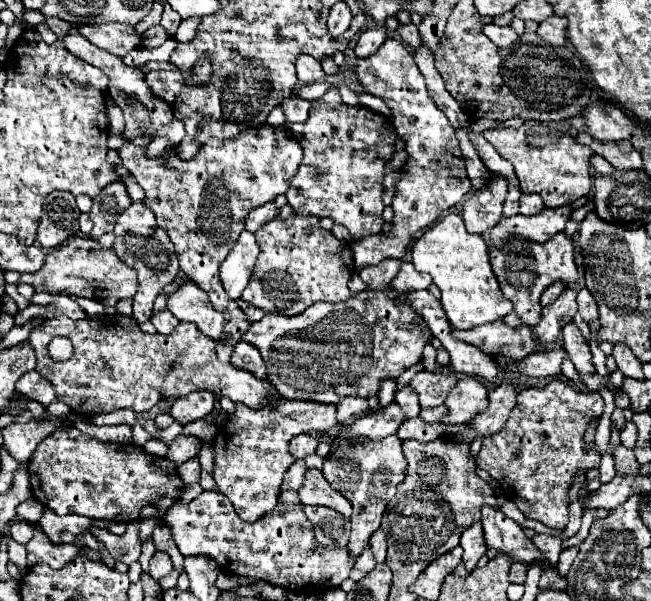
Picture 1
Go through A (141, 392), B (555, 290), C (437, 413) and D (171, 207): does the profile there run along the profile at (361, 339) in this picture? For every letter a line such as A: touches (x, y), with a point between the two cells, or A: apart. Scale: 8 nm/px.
A: touches (275, 387)
B: apart
C: apart
D: touches (245, 331)

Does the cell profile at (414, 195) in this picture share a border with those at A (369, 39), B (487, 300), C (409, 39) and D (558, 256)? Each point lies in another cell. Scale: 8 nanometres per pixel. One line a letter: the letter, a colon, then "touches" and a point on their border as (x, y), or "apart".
A: touches (373, 53)
B: touches (431, 224)
C: touches (404, 43)
D: apart

